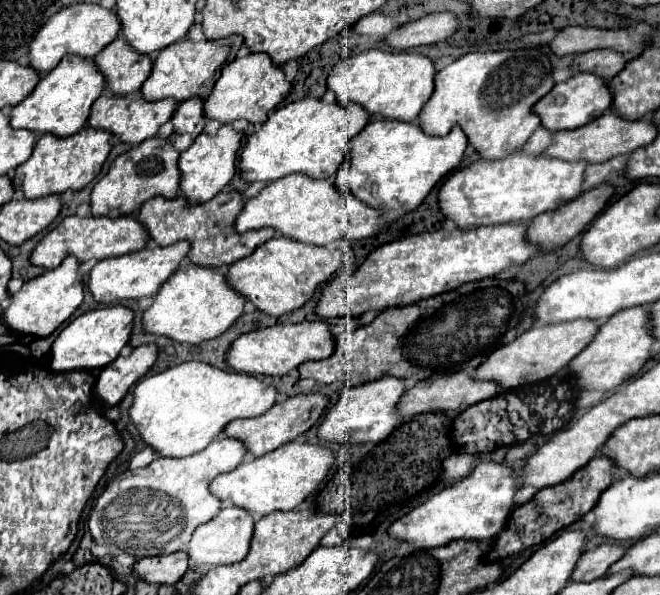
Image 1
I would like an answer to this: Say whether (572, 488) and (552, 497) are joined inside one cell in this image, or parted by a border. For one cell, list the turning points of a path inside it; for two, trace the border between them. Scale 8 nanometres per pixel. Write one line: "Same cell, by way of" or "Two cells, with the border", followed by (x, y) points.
Same cell, by way of (562, 493)

